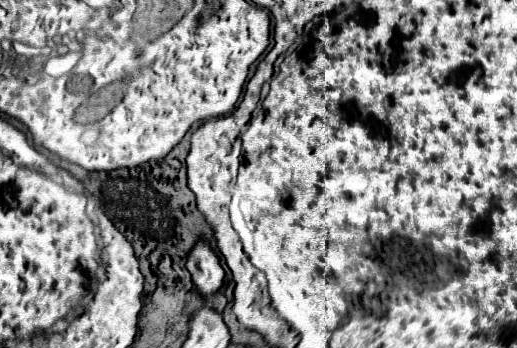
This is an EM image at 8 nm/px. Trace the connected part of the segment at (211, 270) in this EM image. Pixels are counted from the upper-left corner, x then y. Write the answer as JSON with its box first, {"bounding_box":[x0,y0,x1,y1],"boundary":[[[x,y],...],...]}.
{"bounding_box":[186,238,224,294],"boundary":[[[200,238],[194,248],[188,254],[186,268],[192,274],[192,282],[198,286],[202,294],[212,294],[222,286],[224,280],[224,270],[218,262],[218,256],[210,248],[208,240]]]}

